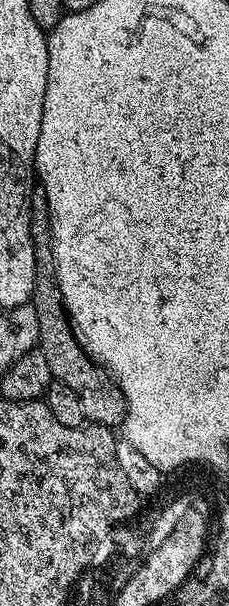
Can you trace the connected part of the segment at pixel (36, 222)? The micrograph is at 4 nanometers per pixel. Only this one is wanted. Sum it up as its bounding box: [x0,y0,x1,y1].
[30,184,127,428]

